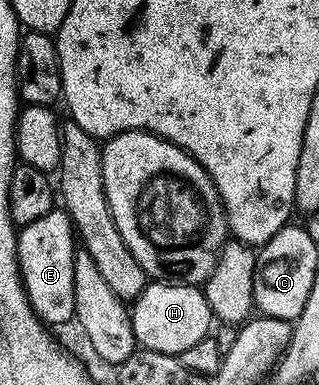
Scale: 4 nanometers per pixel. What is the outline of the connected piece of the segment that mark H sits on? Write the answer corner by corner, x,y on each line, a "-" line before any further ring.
180,281
146,282
145,288
132,300
131,314
133,332
142,348
178,357
183,349
191,349
191,345
203,341
215,323
215,316
207,305
204,290
200,286

